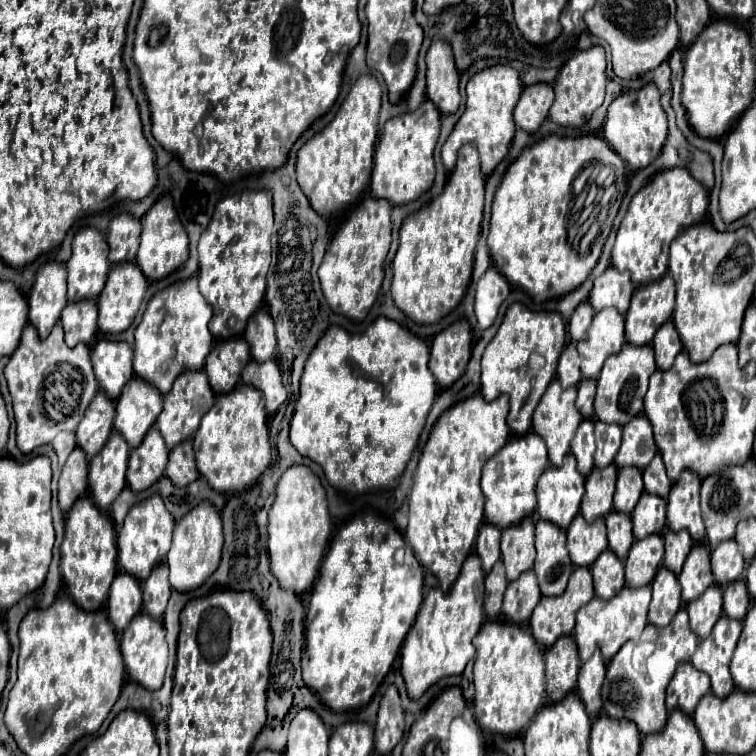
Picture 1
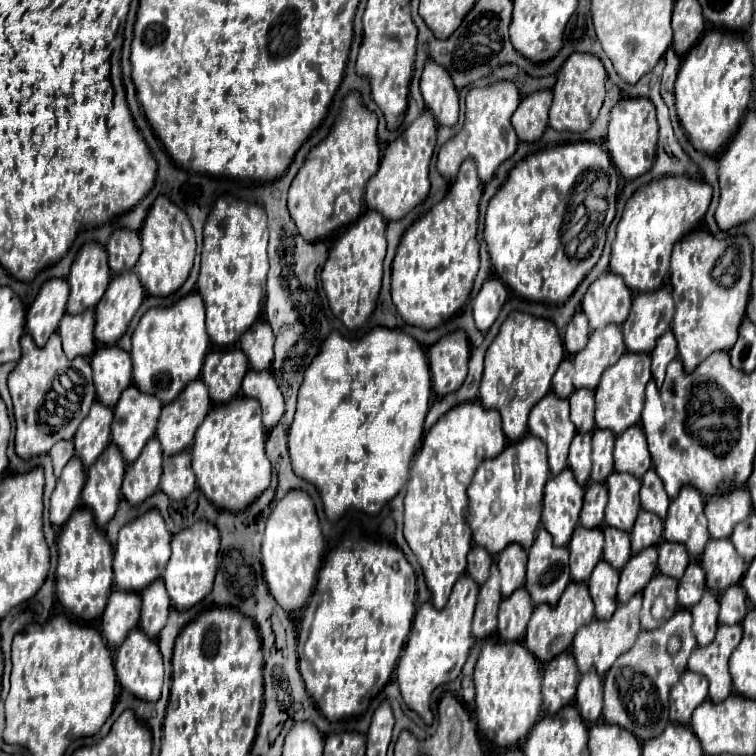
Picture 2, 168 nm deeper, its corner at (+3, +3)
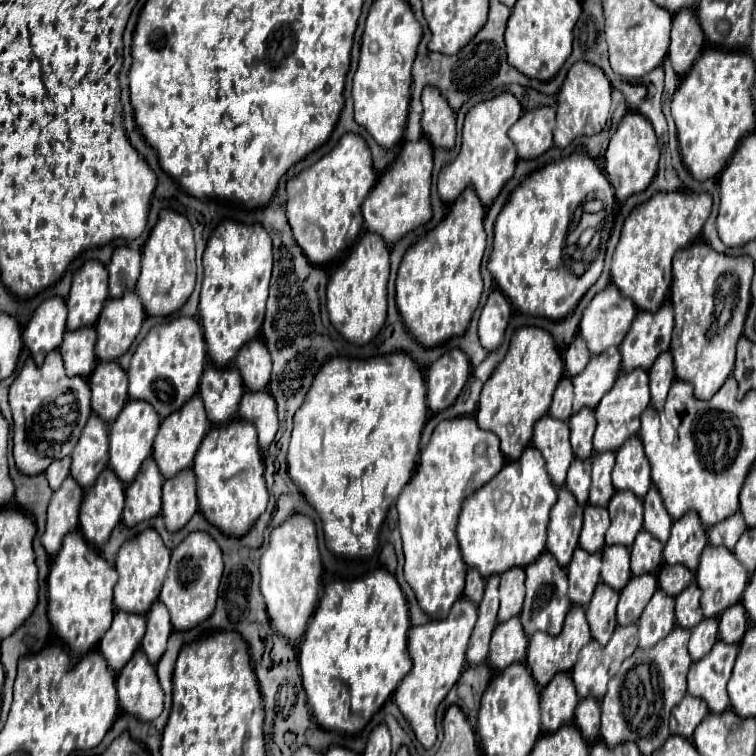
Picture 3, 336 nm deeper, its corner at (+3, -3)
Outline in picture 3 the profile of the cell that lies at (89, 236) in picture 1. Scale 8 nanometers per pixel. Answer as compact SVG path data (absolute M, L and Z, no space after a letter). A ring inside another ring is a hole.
M88 260L72 278L72 290L68 294L68 330L78 330L80 326L94 326L104 302L108 300L108 270L98 260Z

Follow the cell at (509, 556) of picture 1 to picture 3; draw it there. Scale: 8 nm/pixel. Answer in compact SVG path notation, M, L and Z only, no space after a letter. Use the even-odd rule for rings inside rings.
M510 568L500 574L500 610L498 620L504 622L516 614L520 614L520 606L524 602L524 570Z

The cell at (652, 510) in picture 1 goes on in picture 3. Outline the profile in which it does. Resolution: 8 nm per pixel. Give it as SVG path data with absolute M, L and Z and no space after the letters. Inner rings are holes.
M640 530L632 544L632 574L644 574L644 572L656 572L662 564L662 548L658 538L654 538L648 530Z

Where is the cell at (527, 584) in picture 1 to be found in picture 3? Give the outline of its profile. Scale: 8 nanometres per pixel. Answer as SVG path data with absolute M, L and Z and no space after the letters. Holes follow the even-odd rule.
M514 616L508 622L500 622L492 632L488 662L496 670L504 670L504 666L524 660L526 646L528 646L528 636L524 632L520 618Z

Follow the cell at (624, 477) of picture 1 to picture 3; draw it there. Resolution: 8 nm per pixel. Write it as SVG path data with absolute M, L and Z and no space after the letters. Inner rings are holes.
M618 490L610 504L610 528L606 532L606 544L622 544L622 546L632 546L636 534L642 530L642 506L640 498L632 492L622 492Z

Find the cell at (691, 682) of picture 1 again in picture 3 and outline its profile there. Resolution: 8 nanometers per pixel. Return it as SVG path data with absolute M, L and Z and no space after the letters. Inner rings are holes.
M686 694L680 704L674 708L674 718L678 722L678 734L680 736L688 736L688 740L692 738L694 734L694 728L702 722L702 718L708 714L708 704L704 702L704 698L698 698L698 696L692 696L692 694Z

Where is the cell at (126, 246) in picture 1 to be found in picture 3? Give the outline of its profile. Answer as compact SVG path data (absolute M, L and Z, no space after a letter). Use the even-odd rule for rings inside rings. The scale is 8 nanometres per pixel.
M120 246L114 250L110 264L106 266L110 272L110 296L118 298L124 290L134 290L136 278L140 274L140 250Z

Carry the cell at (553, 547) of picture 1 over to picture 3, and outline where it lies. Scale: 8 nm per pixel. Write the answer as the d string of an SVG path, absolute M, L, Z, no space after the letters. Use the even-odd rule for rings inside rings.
M544 550L532 564L526 566L526 600L524 600L520 620L522 620L528 636L534 634L536 630L548 632L552 636L560 634L562 624L564 624L564 616L566 616L568 608L572 606L566 592L568 592L566 568L562 568L558 564L558 560L548 550Z

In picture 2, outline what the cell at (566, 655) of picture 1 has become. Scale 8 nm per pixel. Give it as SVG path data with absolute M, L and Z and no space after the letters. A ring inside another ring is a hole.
M564 652L554 660L550 660L544 666L544 678L542 678L544 712L556 714L560 708L572 704L578 680L580 680L580 672L570 652Z

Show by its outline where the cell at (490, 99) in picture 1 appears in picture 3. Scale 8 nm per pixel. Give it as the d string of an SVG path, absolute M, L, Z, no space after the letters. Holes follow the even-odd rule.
M502 92L500 96L480 102L468 110L462 128L460 154L452 162L444 164L438 174L438 192L444 202L452 204L464 190L464 186L472 184L484 206L492 204L492 200L500 194L502 186L506 184L506 180L512 178L518 162L518 154L512 140L508 138L508 130L518 122L520 116L522 106L512 92Z

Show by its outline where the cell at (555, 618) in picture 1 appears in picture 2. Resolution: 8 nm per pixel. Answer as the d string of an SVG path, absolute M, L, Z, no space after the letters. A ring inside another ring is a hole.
M572 582L564 590L564 596L560 598L558 606L550 608L550 606L542 604L542 606L534 608L534 614L528 622L528 632L526 632L524 644L536 656L536 660L546 664L548 660L552 660L552 656L558 656L560 652L566 652L572 646L576 630L590 624L592 618L594 618L594 604L592 604L592 598L588 594L586 584L574 584Z

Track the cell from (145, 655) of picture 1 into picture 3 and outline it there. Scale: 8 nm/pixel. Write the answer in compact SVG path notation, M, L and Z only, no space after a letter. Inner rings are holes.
M136 650L128 664L118 672L116 688L120 706L126 712L134 714L142 722L152 722L160 716L164 692L160 688L154 664L142 650Z

